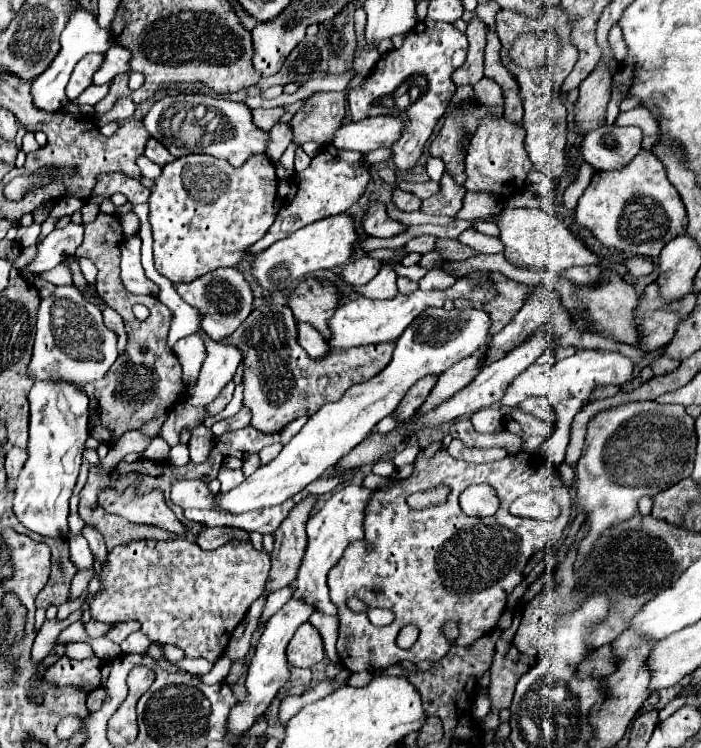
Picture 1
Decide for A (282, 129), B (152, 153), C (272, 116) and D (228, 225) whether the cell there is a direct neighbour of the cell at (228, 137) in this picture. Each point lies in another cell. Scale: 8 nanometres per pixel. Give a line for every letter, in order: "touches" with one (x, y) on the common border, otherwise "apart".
A: touches (269, 142)
B: touches (163, 146)
C: touches (255, 124)
D: touches (220, 158)

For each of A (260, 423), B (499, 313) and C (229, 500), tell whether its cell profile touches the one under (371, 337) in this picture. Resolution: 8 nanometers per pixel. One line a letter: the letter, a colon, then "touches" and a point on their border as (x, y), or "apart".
A: touches (361, 345)
B: touches (478, 301)
C: touches (417, 317)

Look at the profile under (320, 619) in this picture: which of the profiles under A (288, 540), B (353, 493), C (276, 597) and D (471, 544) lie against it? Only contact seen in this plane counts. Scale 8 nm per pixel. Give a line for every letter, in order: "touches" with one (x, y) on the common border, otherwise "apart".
A: apart
B: touches (325, 613)
C: apart
D: touches (337, 639)

